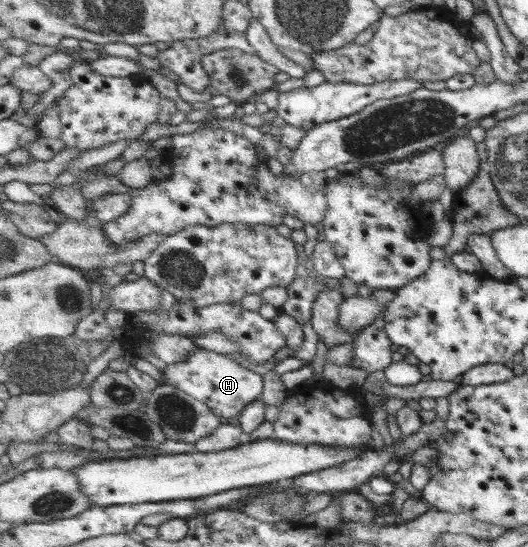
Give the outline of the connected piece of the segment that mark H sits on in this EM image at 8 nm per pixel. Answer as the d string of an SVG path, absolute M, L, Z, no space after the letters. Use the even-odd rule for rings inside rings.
M201 348L193 351L193 354L188 361L169 365L163 372L161 384L169 384L185 390L189 395L209 405L219 417L227 419L238 418L245 408L263 395L265 383L260 373L249 371L239 363L226 358L223 353L213 350Z

